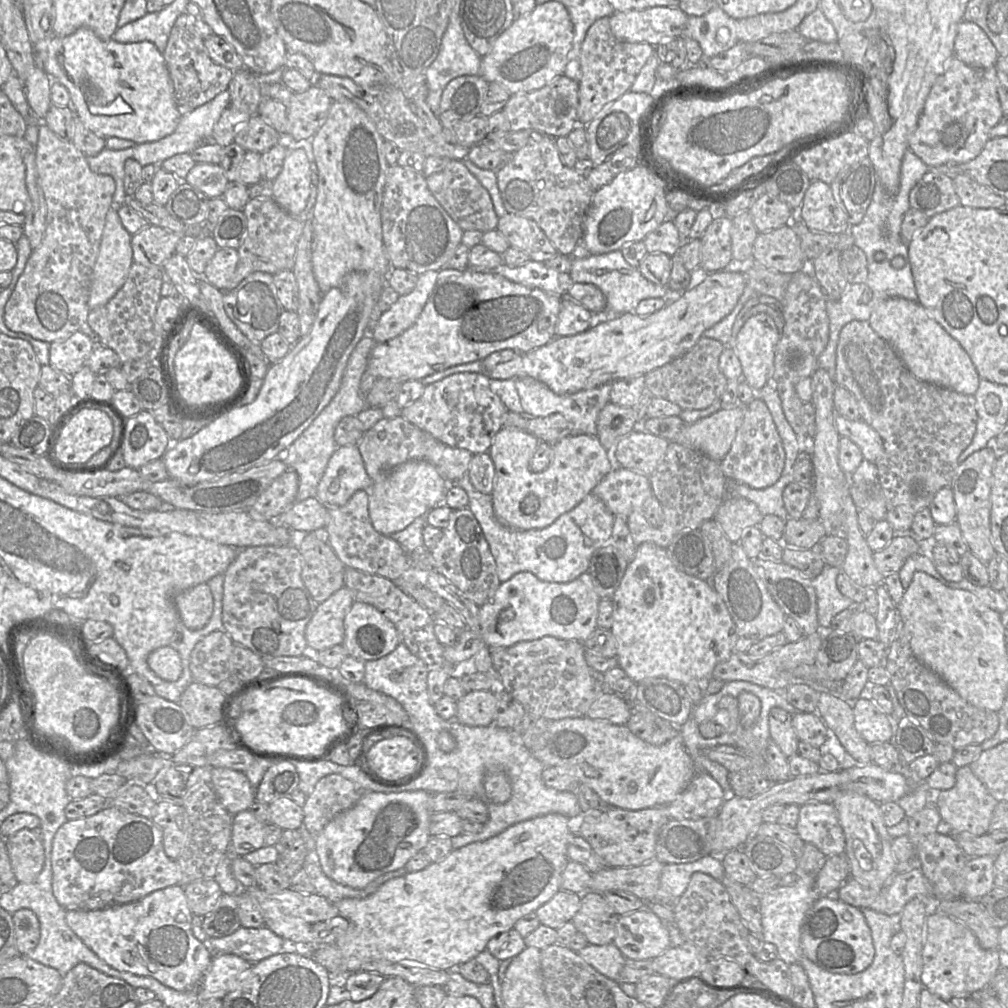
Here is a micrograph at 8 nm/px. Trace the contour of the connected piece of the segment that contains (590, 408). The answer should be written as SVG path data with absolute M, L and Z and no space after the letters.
M530 377L515 379L515 387L525 414L534 417L547 417L551 414L574 416L576 423L583 428L583 434L597 436L598 415L604 406L610 402L612 383L563 395L554 393L545 384Z

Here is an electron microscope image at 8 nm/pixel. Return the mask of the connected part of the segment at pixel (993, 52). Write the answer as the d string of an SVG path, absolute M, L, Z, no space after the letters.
M961 21L954 41L954 57L973 68L995 66L999 54L986 33L976 24Z

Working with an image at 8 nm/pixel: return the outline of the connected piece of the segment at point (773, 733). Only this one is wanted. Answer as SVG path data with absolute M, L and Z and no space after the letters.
M774 707L768 717L770 737L787 758L798 753L800 741L792 724L792 716L784 709Z

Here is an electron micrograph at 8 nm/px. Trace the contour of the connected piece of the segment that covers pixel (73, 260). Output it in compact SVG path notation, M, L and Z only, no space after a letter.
M43 122L34 152L38 184L47 206L46 226L41 244L32 251L5 305L4 322L14 332L52 343L80 331L87 322L93 268L107 213L114 205L116 183L110 175L94 173L87 157Z

